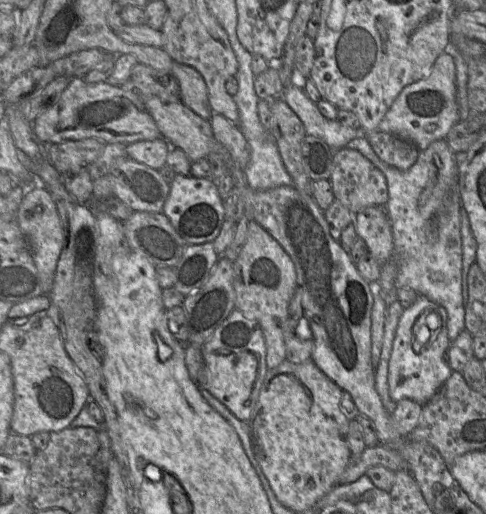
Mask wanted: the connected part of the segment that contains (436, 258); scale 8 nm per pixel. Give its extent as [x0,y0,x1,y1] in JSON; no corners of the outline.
[347,133,465,413]

